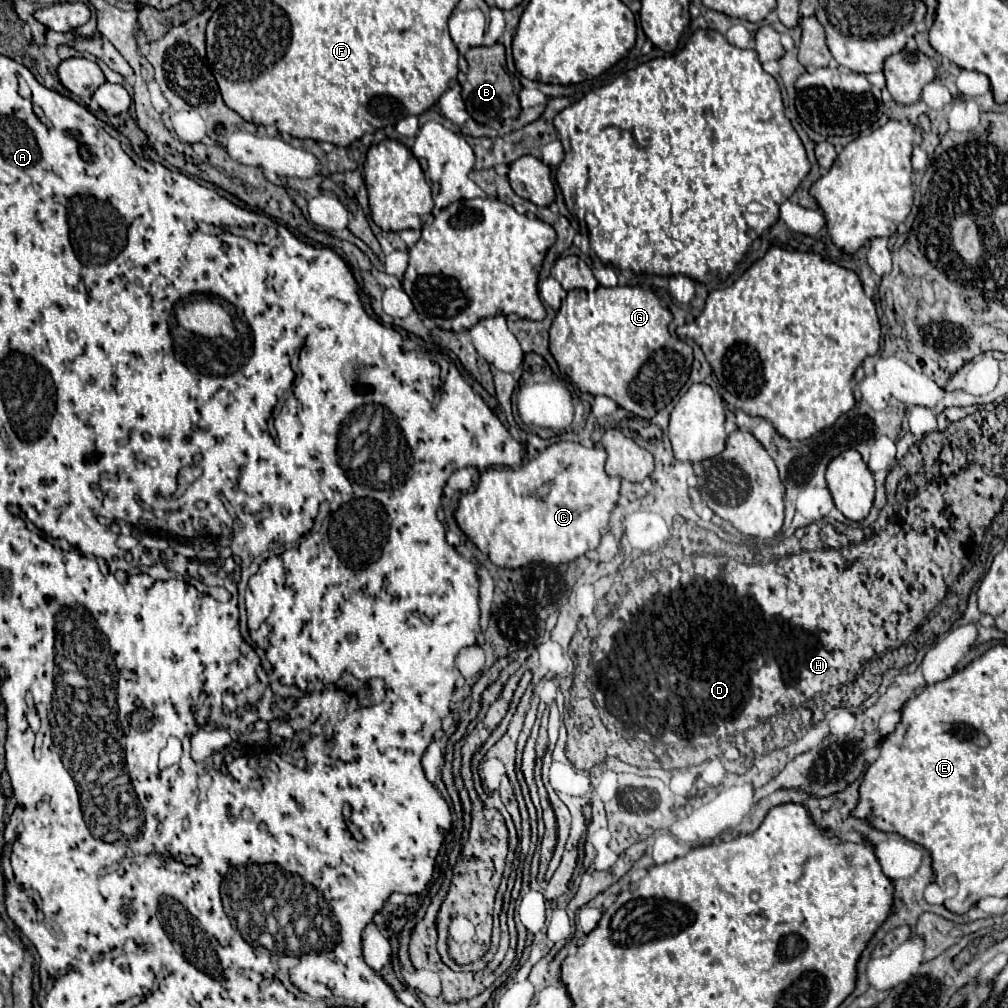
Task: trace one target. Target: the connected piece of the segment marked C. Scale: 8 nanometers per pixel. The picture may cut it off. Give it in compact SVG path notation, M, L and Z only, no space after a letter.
M557 442L521 468L489 468L479 476L479 486L461 496L453 514L455 522L465 536L499 568L523 568L529 562L573 562L587 550L595 550L599 546L601 534L607 530L609 512L615 508L619 498L621 480L605 474L605 458L607 454L603 446L585 448L577 442Z

